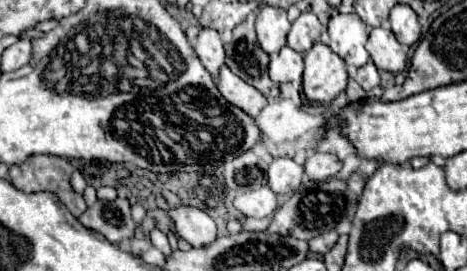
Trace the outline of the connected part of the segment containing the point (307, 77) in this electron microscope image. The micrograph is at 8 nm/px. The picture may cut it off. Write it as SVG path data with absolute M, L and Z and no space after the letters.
M315 43L305 53L303 91L309 101L329 103L347 87L347 65L327 45Z

